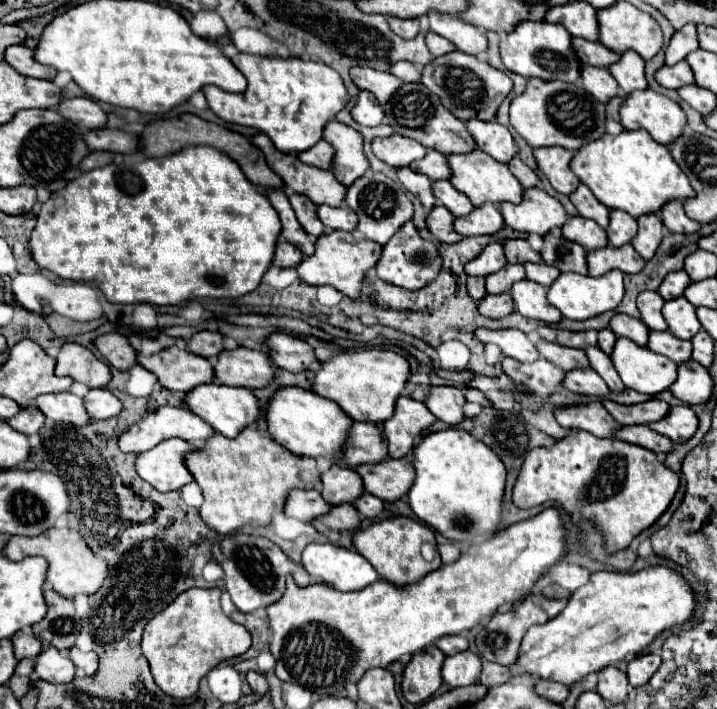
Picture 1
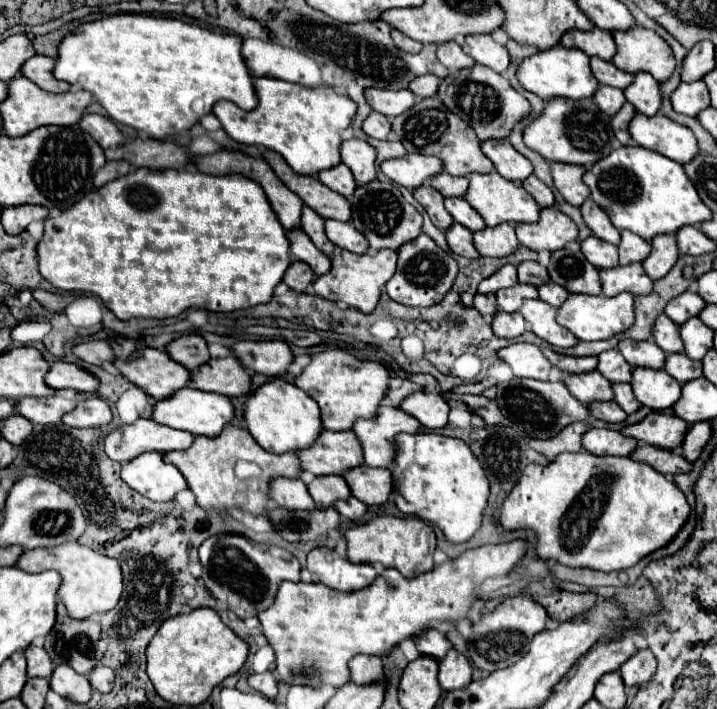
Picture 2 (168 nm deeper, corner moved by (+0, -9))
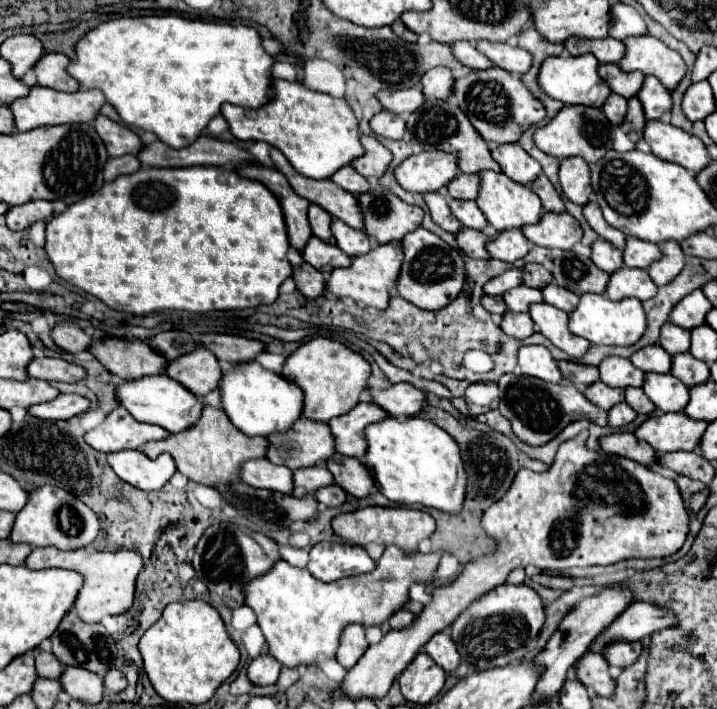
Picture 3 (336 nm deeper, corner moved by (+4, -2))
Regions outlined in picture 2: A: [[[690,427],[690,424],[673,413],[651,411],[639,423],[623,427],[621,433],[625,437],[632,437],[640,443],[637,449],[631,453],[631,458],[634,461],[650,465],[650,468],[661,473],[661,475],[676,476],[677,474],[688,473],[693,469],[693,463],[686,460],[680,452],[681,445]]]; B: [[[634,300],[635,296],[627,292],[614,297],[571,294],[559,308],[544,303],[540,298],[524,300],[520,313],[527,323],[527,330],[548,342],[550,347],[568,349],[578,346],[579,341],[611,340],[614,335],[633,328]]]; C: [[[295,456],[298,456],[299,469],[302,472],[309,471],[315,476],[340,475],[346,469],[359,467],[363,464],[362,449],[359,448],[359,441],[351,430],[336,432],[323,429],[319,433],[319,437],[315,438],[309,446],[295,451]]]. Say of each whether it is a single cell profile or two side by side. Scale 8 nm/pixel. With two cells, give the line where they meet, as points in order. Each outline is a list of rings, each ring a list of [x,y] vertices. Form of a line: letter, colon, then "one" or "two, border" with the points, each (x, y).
A: two, border (640, 443), (650, 444), (657, 448), (665, 448), (668, 451), (679, 451)
B: two, border (557, 308), (556, 320), (579, 340)
C: one

